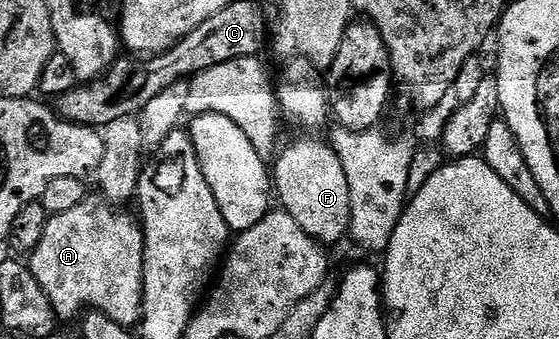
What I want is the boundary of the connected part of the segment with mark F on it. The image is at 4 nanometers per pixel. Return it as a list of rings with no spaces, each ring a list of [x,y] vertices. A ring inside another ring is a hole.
[[[322,138],[322,140],[296,140],[293,144],[286,144],[279,149],[274,160],[274,192],[275,195],[280,195],[279,207],[288,212],[290,218],[294,218],[294,222],[298,222],[298,226],[302,226],[302,230],[310,234],[310,238],[314,238],[319,244],[331,246],[340,239],[345,239],[351,226],[349,183],[346,182],[345,171],[342,170],[342,164],[329,141]]]

